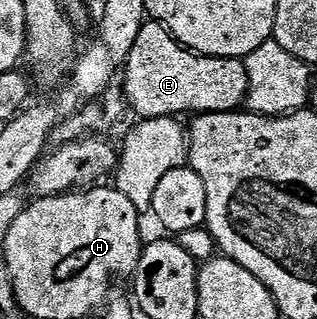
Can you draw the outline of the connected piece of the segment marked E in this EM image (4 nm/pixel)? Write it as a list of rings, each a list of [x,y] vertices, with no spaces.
[[[146,21],[143,29],[139,29],[139,37],[135,37],[135,45],[131,45],[131,53],[129,60],[125,63],[123,68],[123,79],[125,75],[125,99],[138,111],[138,116],[141,119],[154,119],[155,117],[163,117],[164,115],[170,117],[185,117],[188,111],[192,113],[204,113],[207,111],[236,111],[249,98],[249,78],[247,77],[247,69],[244,62],[239,59],[220,59],[219,57],[211,57],[210,55],[198,55],[197,52],[189,50],[183,44],[178,43],[173,38],[173,34],[167,30],[162,23],[156,21]]]

